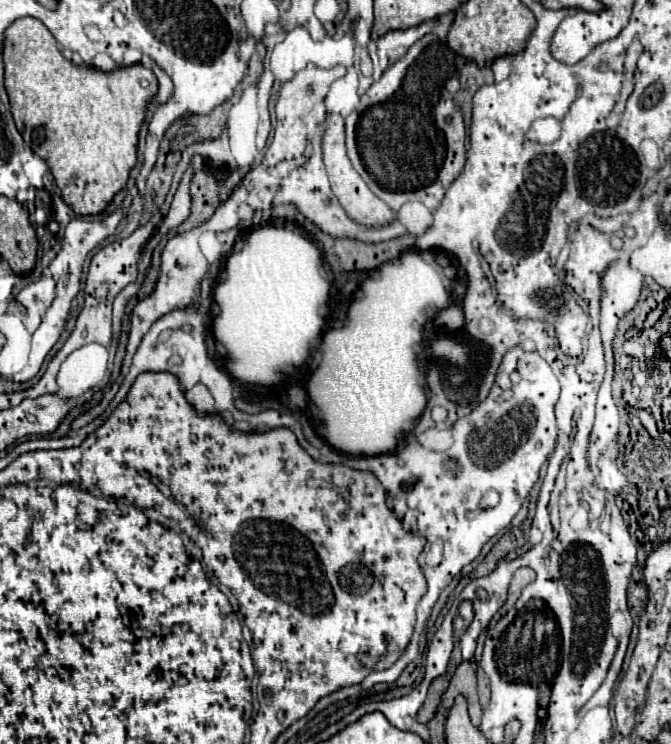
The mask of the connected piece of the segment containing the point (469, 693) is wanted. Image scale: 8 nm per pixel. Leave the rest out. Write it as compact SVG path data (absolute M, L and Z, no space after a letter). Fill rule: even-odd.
M462 661L458 665L454 677L450 679L450 689L454 689L456 693L462 693L466 697L470 719L478 727L480 717L482 717L482 709L480 709L478 695L476 695L476 665L472 661Z

